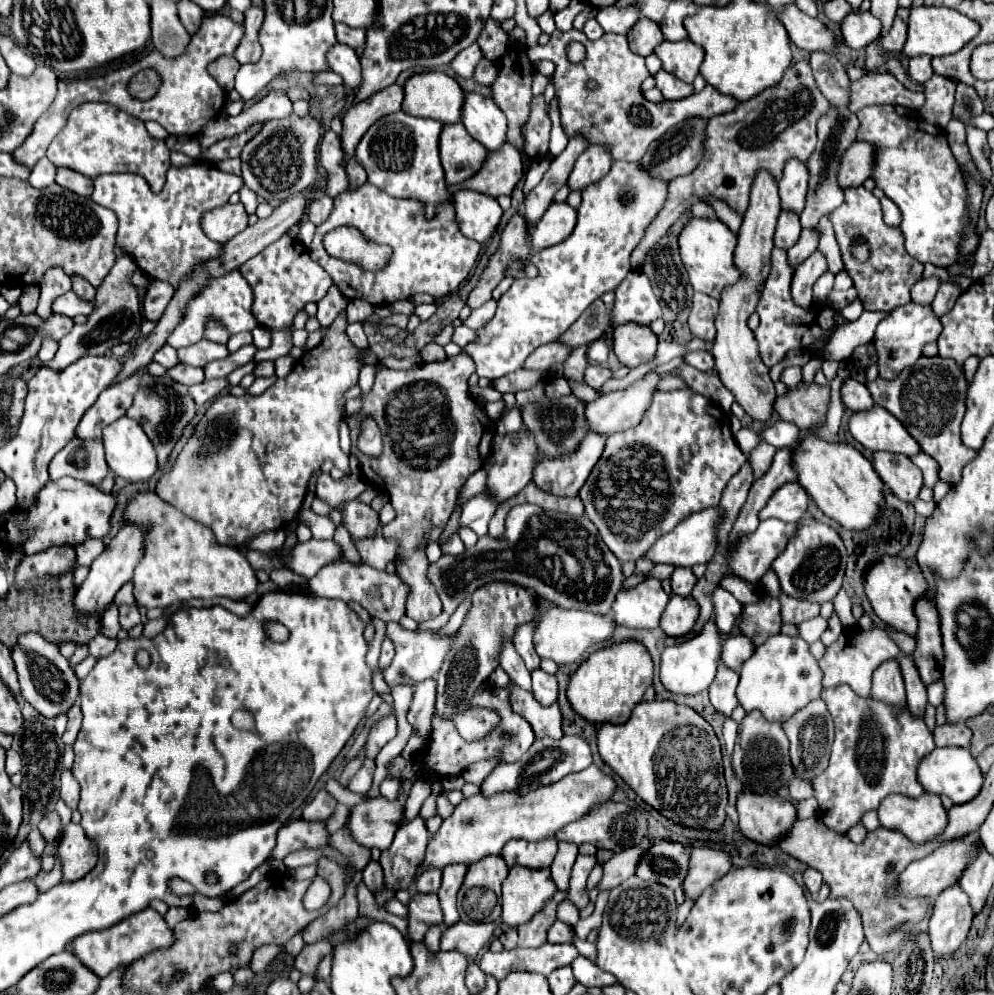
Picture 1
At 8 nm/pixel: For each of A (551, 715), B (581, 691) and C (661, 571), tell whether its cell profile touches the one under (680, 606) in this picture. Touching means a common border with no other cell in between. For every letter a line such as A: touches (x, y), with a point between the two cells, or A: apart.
A: apart
B: apart
C: apart

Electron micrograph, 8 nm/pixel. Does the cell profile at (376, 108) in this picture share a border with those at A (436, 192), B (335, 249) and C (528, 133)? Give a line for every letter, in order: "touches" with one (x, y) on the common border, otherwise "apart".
A: touches (370, 126)
B: apart
C: apart

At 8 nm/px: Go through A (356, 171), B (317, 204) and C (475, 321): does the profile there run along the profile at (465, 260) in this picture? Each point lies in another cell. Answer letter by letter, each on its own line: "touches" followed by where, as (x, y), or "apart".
A: touches (358, 186)
B: touches (328, 214)
C: apart

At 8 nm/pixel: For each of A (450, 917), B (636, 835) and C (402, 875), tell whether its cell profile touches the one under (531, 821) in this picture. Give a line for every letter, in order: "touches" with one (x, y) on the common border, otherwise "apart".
A: touches (456, 863)
B: touches (580, 816)
C: touches (424, 854)

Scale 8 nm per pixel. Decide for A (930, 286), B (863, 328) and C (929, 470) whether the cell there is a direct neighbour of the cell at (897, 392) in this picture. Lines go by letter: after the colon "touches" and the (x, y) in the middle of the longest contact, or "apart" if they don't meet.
A: apart
B: apart
C: touches (934, 459)

